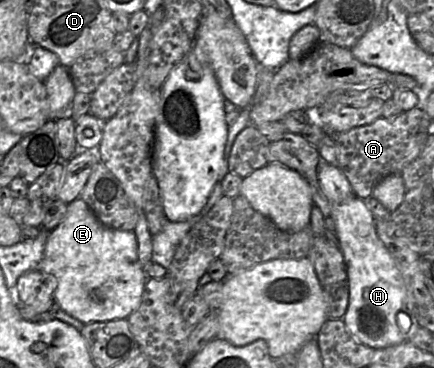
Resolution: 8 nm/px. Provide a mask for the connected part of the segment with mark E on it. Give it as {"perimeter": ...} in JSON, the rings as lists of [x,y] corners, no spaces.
{"perimeter":[[[81,198],[68,204],[65,217],[50,231],[39,269],[54,280],[54,303],[84,324],[127,319],[140,305],[148,280],[140,263],[134,230],[119,230],[104,226]]]}

